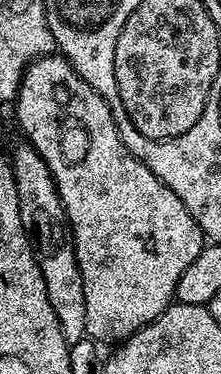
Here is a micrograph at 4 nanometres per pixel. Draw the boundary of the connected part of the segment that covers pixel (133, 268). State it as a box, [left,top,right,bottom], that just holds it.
[16,53,204,344]

